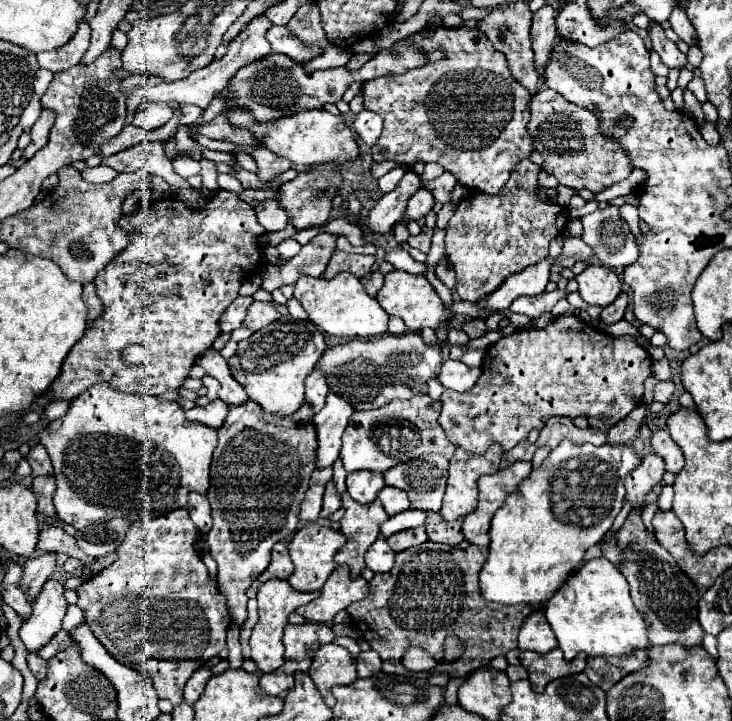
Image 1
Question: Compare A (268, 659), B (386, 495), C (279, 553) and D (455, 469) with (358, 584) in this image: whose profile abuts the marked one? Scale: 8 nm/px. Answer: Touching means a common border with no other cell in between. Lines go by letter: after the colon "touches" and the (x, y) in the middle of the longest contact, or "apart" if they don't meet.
A: touches (310, 601)
B: apart
C: apart
D: apart

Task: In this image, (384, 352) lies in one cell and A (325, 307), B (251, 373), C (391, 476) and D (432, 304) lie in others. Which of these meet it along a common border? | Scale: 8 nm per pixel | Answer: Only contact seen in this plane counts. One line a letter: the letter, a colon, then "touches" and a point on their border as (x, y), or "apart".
A: touches (355, 339)
B: touches (321, 356)
C: apart
D: touches (443, 324)

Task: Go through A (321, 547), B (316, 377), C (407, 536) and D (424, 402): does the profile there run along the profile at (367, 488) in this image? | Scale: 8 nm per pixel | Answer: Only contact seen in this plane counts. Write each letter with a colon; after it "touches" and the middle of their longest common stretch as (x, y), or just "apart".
A: apart
B: apart
C: apart
D: touches (366, 469)

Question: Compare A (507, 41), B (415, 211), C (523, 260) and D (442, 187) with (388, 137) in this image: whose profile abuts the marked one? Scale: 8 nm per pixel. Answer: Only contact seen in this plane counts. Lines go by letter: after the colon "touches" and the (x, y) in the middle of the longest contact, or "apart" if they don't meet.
A: touches (505, 59)
B: apart
C: touches (505, 182)
D: touches (453, 174)

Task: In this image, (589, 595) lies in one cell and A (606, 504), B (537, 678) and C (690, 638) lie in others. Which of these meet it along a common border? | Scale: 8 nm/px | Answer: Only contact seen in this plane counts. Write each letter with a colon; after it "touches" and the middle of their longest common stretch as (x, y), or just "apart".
A: touches (559, 588)
B: touches (574, 657)
C: touches (635, 605)

